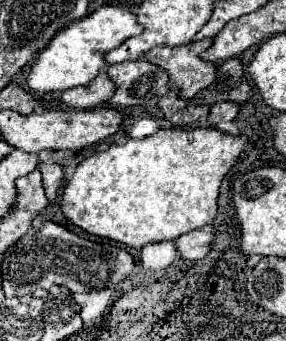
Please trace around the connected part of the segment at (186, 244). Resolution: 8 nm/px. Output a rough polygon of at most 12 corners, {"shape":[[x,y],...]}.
{"shape":[[192,230],[174,240],[182,260],[210,252],[212,232]]}

